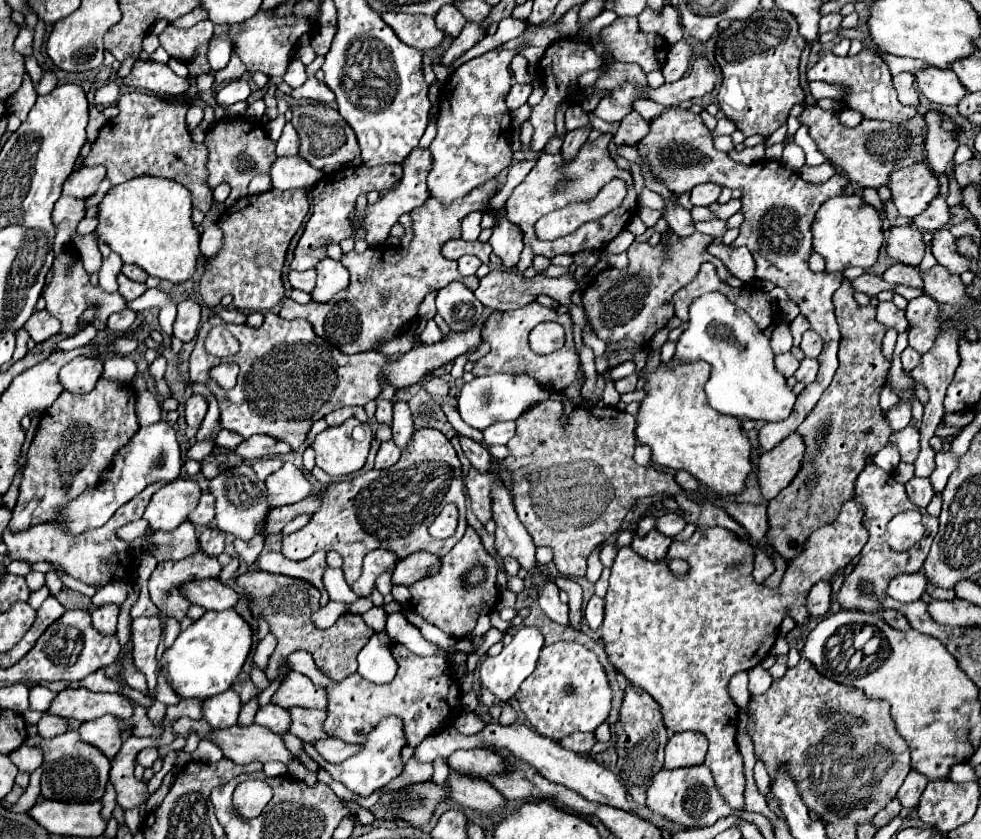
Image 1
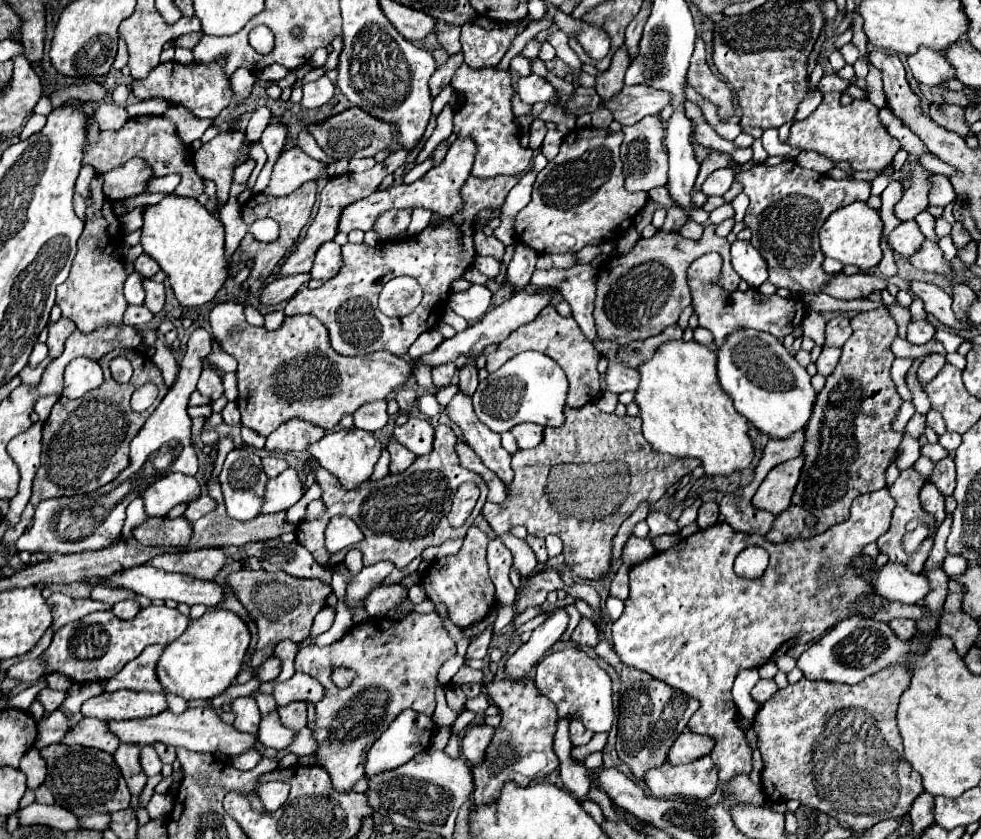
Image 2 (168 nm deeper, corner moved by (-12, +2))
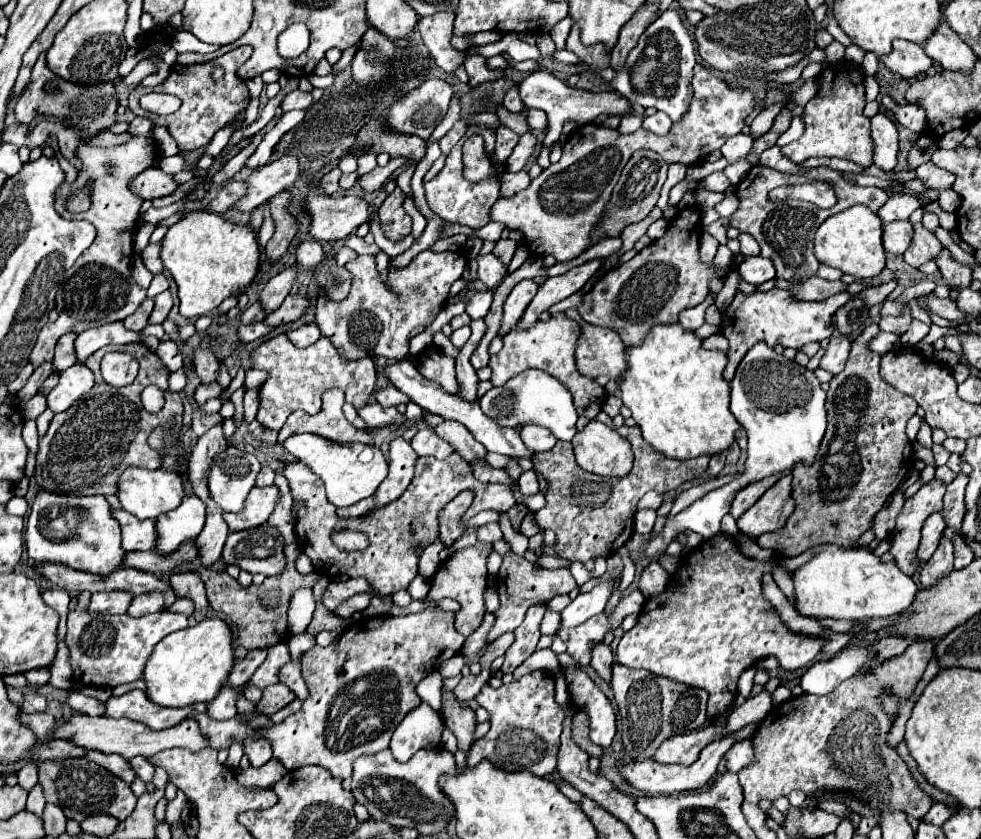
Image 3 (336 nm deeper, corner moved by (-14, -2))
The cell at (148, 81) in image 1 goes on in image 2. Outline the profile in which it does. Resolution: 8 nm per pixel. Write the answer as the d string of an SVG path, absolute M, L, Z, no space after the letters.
M222 59L216 63L202 65L202 63L192 63L192 65L182 65L178 61L170 63L160 63L156 65L146 79L132 81L132 91L138 99L152 99L152 97L162 97L166 101L172 101L176 105L184 105L190 111L194 111L196 117L206 117L214 119L232 99L232 89L230 89L230 79L222 73Z

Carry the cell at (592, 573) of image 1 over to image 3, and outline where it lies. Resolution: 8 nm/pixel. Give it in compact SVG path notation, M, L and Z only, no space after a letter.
M648 491L640 501L638 501L638 509L658 509L664 503L664 495L656 493L656 491Z

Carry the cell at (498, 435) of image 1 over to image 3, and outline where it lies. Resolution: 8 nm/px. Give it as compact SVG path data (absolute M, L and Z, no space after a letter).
M522 427L520 429L520 437L522 441L526 443L528 449L532 449L534 453L542 453L542 451L548 451L556 445L556 437L552 435L552 431L546 431L544 427Z

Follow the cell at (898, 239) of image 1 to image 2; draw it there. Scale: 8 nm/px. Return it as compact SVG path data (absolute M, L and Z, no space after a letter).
M902 221L890 233L890 247L904 257L912 257L916 251L920 251L922 243L924 243L924 235L916 221Z

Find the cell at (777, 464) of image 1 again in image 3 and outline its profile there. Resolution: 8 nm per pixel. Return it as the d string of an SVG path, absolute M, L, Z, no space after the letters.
M784 475L738 519L738 529L746 537L758 539L758 535L762 533L772 533L784 527L786 519L794 511L790 483L792 483L792 475Z

